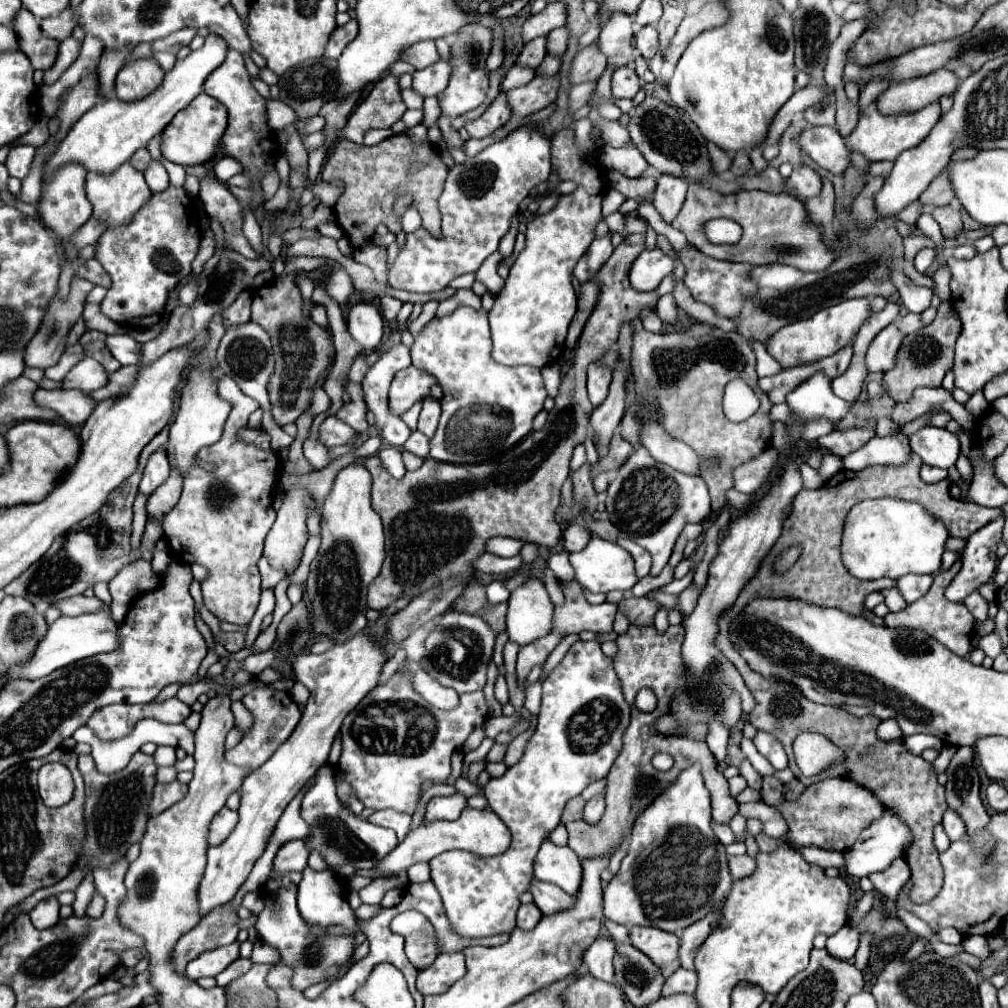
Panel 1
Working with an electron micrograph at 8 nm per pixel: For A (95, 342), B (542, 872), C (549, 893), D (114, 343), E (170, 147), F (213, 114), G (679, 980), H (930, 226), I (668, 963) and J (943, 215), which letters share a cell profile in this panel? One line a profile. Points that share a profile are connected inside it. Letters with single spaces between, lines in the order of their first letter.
A
B
C
D
E F
G
H
I
J

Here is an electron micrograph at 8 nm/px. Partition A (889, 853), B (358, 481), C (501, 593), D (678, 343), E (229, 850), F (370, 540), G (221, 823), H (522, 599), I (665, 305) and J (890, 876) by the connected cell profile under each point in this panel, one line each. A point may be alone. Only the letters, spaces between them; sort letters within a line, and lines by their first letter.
A
B F
C
D
E
G
H
I
J

